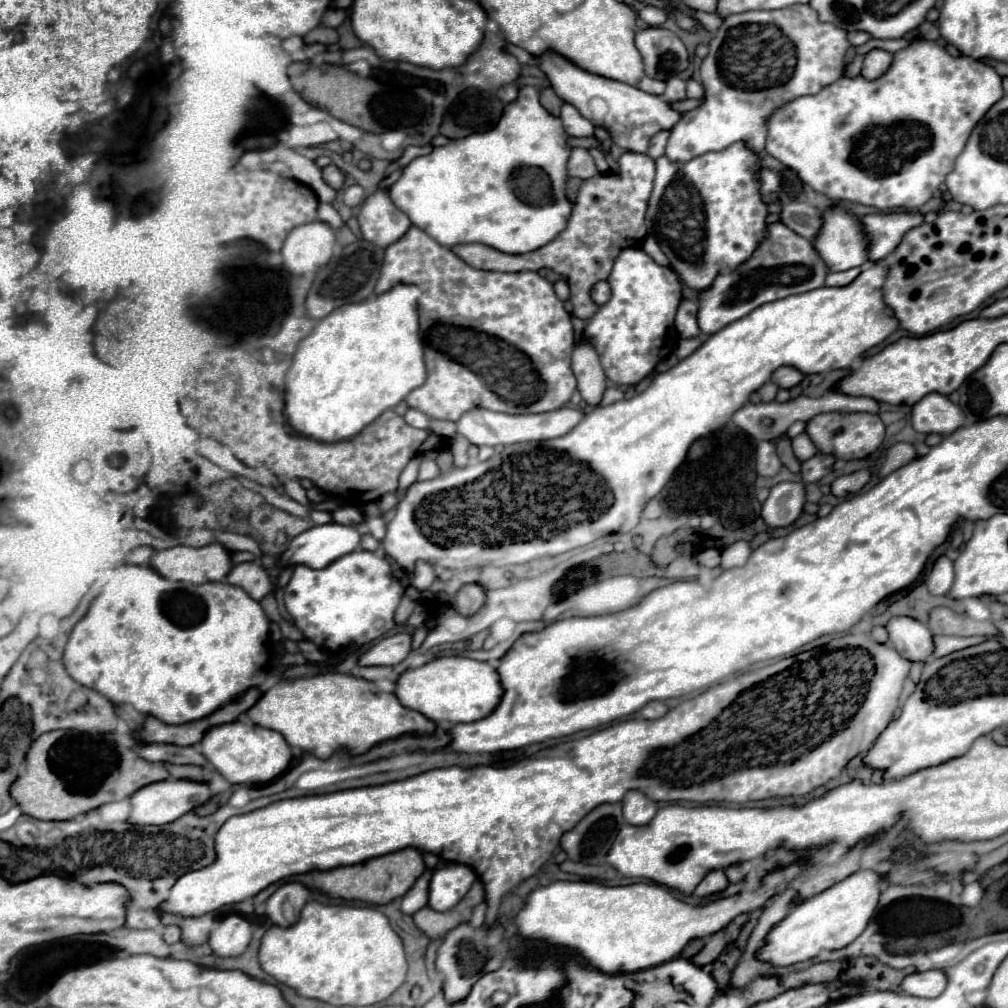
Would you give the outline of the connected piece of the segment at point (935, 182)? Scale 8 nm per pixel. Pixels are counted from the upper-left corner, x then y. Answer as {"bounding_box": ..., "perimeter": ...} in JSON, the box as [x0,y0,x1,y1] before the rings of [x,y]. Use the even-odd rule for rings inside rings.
{"bounding_box":[765,38,1001,210],"perimeter":[[[921,38],[895,52],[889,70],[877,80],[843,76],[819,94],[795,98],[795,102],[787,102],[783,110],[775,110],[767,120],[769,134],[765,150],[833,202],[865,204],[879,210],[915,210],[943,184],[973,126],[1001,96],[1001,76],[991,66],[967,56],[949,56],[937,42]]]}

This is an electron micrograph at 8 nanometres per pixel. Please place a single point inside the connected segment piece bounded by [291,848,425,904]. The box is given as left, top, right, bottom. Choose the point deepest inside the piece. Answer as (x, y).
(378, 881)

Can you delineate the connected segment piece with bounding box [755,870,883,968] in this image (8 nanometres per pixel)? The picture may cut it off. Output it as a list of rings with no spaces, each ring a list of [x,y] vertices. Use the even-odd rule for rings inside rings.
[[[861,870],[835,886],[823,890],[807,902],[799,902],[781,922],[777,922],[765,936],[765,944],[755,952],[759,962],[767,962],[775,968],[791,966],[815,958],[823,950],[837,950],[853,942],[867,926],[867,918],[875,912],[875,902],[879,900],[883,876],[875,870]]]

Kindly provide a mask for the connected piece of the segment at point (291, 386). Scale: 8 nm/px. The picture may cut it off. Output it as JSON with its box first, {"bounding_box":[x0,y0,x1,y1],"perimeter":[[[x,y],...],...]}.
{"bounding_box":[285,284,427,442],"perimeter":[[[397,284],[363,302],[339,306],[319,320],[313,332],[299,342],[285,376],[285,412],[297,434],[321,442],[353,438],[379,414],[399,404],[411,390],[425,382],[427,370],[419,340],[419,298],[423,292],[423,284]]]}

